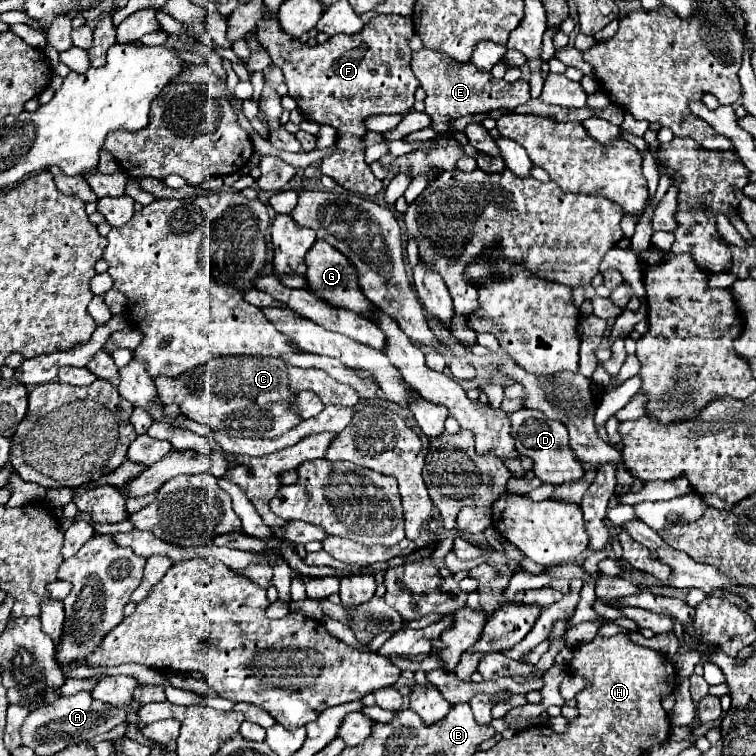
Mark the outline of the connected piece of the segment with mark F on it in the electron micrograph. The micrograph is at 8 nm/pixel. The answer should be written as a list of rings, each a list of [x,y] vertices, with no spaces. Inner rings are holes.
[[[264,6],[264,18],[258,22],[258,42],[264,46],[264,50],[272,56],[274,64],[282,68],[284,80],[288,86],[288,94],[298,102],[298,110],[304,118],[316,122],[316,124],[328,124],[336,130],[336,152],[326,156],[320,164],[320,172],[330,176],[338,186],[350,192],[358,192],[364,196],[378,194],[384,184],[372,174],[370,166],[364,160],[364,136],[368,134],[368,128],[364,126],[366,118],[378,116],[378,114],[398,114],[406,112],[414,104],[414,92],[420,86],[412,68],[410,68],[410,54],[408,40],[414,34],[412,20],[406,16],[376,16],[372,18],[362,32],[358,34],[338,34],[326,40],[324,44],[308,46],[300,40],[294,40],[292,36],[286,36],[282,28],[278,28],[278,14],[270,12]]]

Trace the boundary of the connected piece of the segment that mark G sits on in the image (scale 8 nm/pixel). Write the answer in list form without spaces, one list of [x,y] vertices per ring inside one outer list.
[[[318,240],[314,244],[314,248],[310,248],[310,252],[306,254],[306,280],[310,284],[310,290],[326,300],[328,304],[332,306],[338,306],[338,308],[348,308],[356,314],[362,314],[362,316],[370,316],[376,306],[370,304],[366,300],[366,296],[362,294],[360,286],[358,286],[358,276],[356,276],[356,270],[354,266],[350,264],[350,260],[346,256],[342,256],[342,252],[336,252],[336,248],[332,248],[330,244]]]

